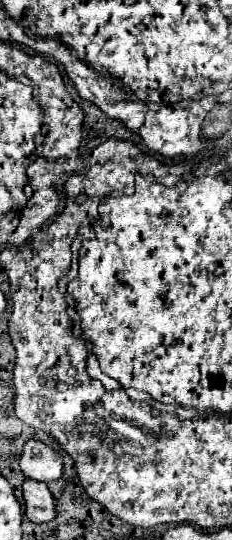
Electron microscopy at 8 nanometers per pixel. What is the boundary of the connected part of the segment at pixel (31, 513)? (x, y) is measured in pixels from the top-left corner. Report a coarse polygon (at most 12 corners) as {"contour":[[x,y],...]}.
{"contour":[[24,479],[26,517],[46,523],[56,517],[46,483]]}

